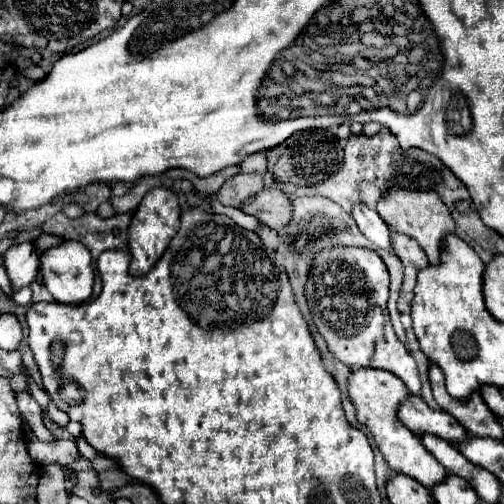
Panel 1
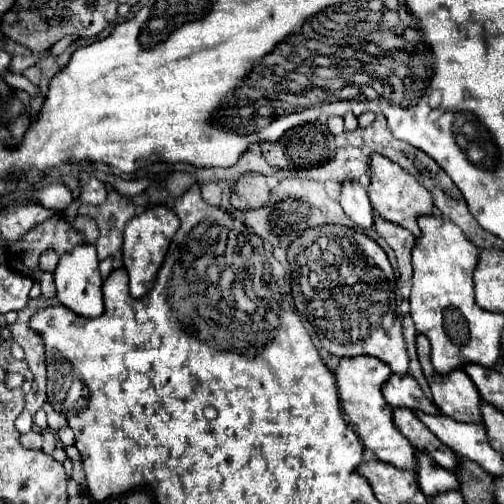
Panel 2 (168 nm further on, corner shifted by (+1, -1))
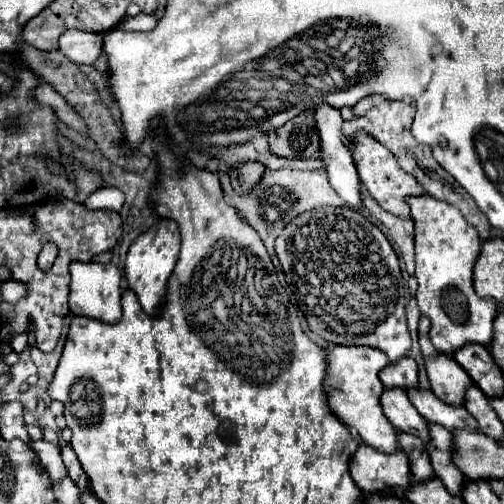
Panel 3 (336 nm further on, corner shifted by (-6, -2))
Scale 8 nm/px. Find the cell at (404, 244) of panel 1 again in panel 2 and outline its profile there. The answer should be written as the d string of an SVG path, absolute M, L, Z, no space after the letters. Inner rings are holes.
M380 216L374 218L374 228L376 232L390 244L390 248L396 252L396 260L398 260L398 270L400 270L400 292L402 298L408 300L410 288L412 288L412 264L410 264L410 252L412 246L416 244L416 238L402 226L396 226Z

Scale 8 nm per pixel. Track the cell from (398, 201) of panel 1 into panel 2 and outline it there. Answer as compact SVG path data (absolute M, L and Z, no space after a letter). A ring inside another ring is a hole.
M372 154L372 162L370 162L370 172L372 172L372 186L370 186L370 202L374 206L374 210L388 222L394 222L398 226L404 226L406 230L410 230L416 238L420 236L420 228L418 228L418 218L420 216L430 216L434 214L434 202L432 202L432 194L420 186L416 182L416 178L412 178L412 174L408 174L406 170L402 170L400 166L396 166L396 162L384 158L382 154Z

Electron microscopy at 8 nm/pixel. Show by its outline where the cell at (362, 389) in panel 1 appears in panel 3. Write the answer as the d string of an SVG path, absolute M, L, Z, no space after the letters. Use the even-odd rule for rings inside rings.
M333 345L327 351L327 375L325 375L325 395L335 417L345 423L349 429L355 429L365 445L375 447L377 451L393 453L399 449L397 431L391 427L387 417L381 411L379 393L383 383L379 381L379 371L387 365L389 359L383 351L375 347L343 347Z

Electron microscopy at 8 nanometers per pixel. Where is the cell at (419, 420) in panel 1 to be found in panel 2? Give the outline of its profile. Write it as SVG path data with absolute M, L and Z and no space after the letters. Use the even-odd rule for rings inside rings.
M392 374L390 380L382 386L382 394L392 408L410 408L414 412L440 416L440 410L424 396L418 382L410 374Z

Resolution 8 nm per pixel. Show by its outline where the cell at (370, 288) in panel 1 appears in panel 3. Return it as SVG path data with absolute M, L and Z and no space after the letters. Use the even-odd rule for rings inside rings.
M317 207L295 217L275 239L275 253L281 261L285 281L297 293L299 309L309 329L335 345L367 345L381 349L389 361L397 361L411 349L405 319L405 283L397 255L381 233L361 211L351 207Z

